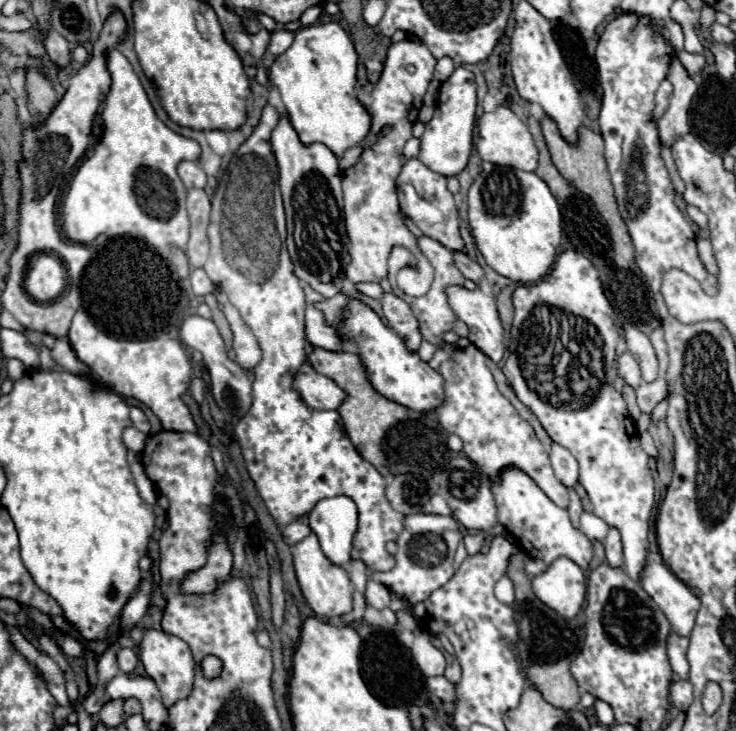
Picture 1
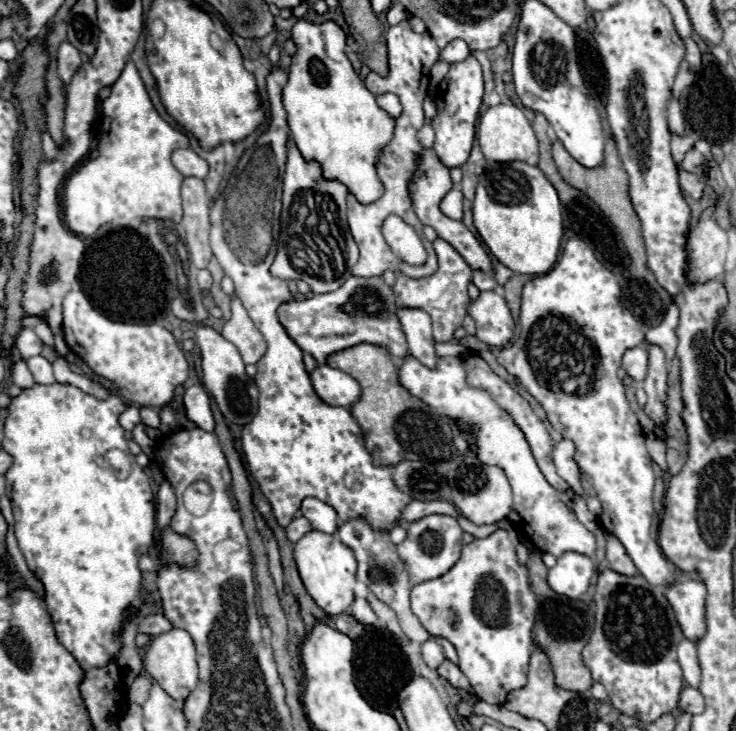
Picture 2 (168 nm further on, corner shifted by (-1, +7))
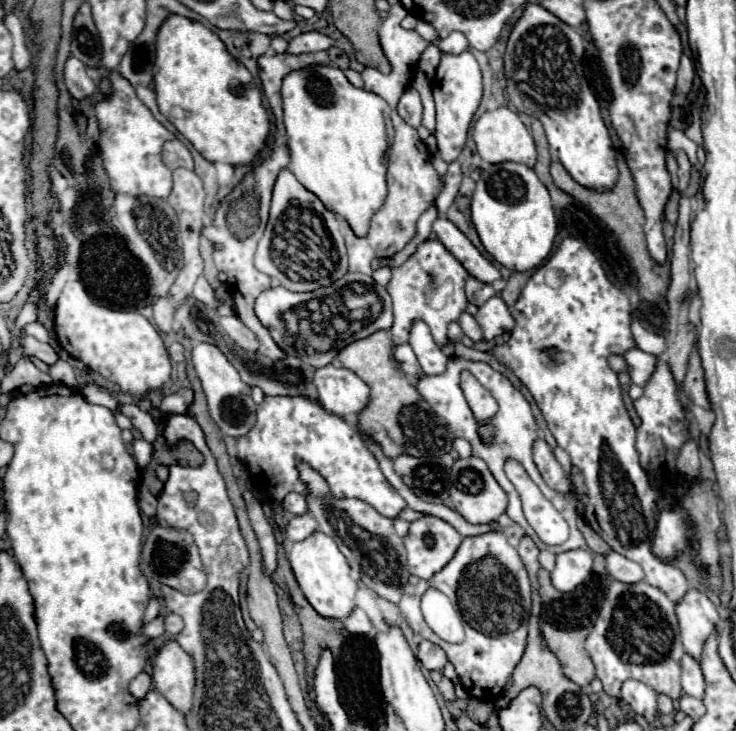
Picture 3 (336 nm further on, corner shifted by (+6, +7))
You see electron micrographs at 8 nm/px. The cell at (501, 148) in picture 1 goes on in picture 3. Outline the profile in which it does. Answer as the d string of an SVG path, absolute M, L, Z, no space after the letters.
M499 107L499 109L493 109L493 111L485 111L473 125L473 141L477 145L477 153L487 163L515 161L515 163L523 163L527 167L535 165L537 153L535 153L535 143L533 143L531 131L523 125L519 115L515 111L511 111L509 107Z

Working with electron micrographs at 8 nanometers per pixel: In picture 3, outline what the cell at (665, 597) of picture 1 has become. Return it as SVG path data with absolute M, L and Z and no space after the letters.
M691 587L685 597L675 603L675 613L679 619L683 647L693 659L699 661L705 639L709 637L709 633L713 633L719 621L717 609L705 595L705 591Z

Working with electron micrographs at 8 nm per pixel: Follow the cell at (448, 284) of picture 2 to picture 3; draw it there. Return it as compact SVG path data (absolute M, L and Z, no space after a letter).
M435 239L423 241L401 267L393 267L393 277L387 285L387 291L393 299L395 315L391 327L393 343L405 343L409 337L409 325L415 319L421 319L429 325L435 343L443 347L447 343L447 325L451 321L457 321L467 305L463 289L465 277L469 277L465 267Z

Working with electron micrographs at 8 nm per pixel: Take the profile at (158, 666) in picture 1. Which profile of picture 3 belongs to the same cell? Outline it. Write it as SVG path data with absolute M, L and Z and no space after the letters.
M175 639L165 641L153 659L153 687L179 711L189 713L193 703L193 659Z

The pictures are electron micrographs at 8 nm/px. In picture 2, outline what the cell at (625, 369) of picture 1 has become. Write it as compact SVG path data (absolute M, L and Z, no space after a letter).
M644 345L632 347L622 357L622 367L634 381L642 381L648 371L648 351Z

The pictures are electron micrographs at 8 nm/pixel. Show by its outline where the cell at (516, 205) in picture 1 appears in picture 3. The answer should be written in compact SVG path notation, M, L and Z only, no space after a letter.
M483 163L471 197L471 219L485 251L511 271L531 271L543 265L552 252L558 221L549 191L535 171L521 163Z

